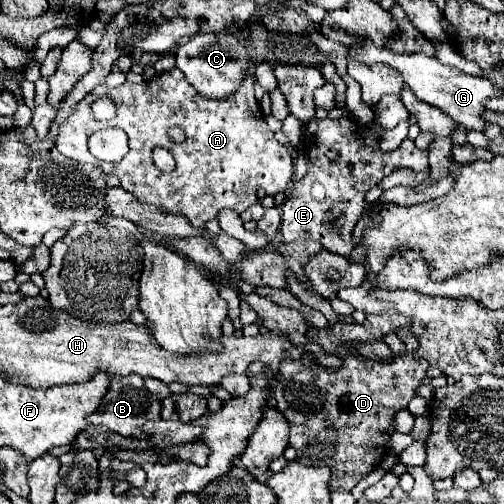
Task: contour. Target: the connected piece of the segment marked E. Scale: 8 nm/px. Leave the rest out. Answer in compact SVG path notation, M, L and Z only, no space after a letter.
M312 118L306 124L306 134L310 166L308 174L294 184L294 190L283 203L280 228L283 242L291 243L298 238L318 240L326 250L348 258L350 250L354 250L352 228L366 212L366 192L396 168L409 168L415 172L430 168L428 150L418 150L414 142L406 138L400 148L380 152L380 142L372 136L372 130L350 118Z

